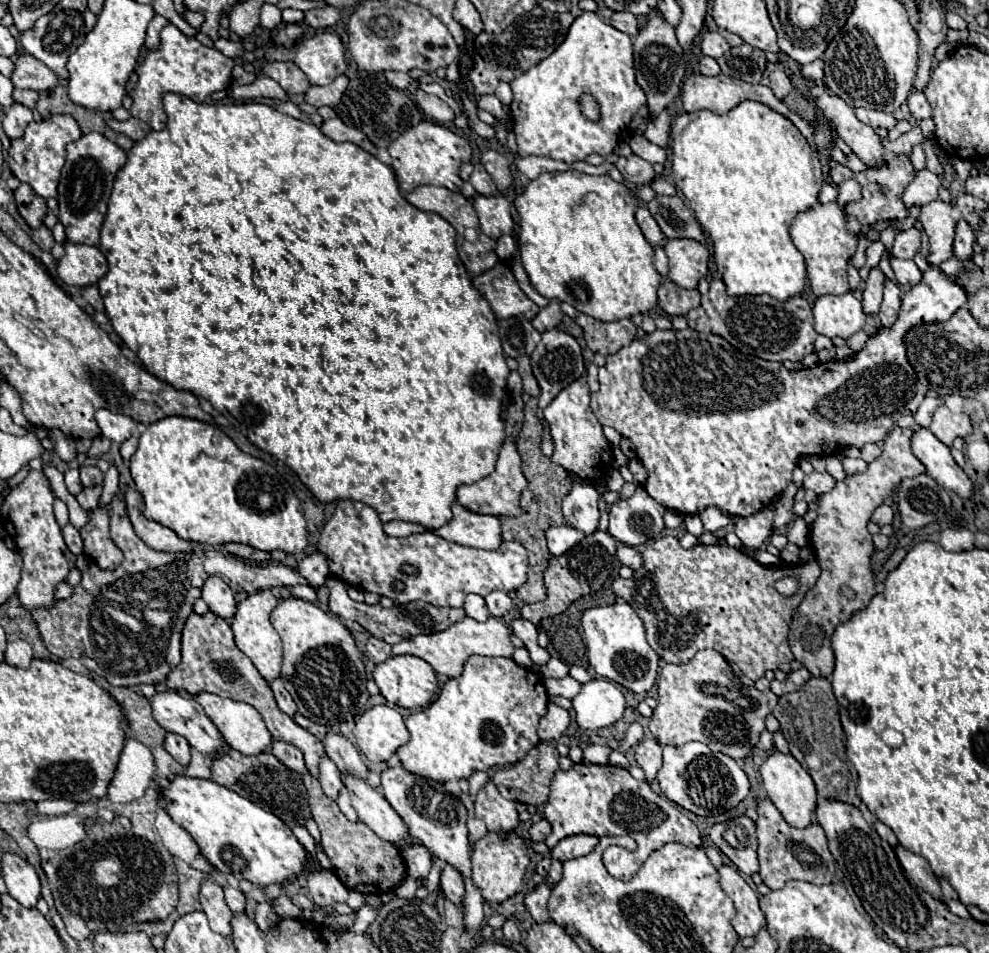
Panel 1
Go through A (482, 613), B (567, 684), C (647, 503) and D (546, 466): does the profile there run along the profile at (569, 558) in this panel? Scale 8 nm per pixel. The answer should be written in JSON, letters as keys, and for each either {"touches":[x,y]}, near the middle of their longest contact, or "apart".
{"A":"apart","B":"apart","C":{"touches":[612,536]},"D":{"touches":[544,584]}}

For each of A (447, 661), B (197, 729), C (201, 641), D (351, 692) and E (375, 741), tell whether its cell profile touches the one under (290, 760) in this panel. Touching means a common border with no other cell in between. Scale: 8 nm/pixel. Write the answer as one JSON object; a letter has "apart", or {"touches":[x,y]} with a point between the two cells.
{"A":"apart","B":"apart","C":{"touches":[297,749]},"D":"apart","E":"apart"}

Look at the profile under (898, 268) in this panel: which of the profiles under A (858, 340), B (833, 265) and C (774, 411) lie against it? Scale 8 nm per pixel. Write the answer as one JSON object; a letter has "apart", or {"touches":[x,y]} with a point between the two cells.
{"A":"apart","B":"apart","C":{"touches":[915,284]}}

